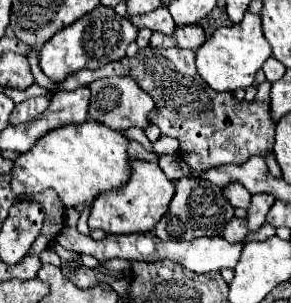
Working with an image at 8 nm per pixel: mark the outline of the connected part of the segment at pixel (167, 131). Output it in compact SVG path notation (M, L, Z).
M147 46L133 58L121 58L97 70L69 74L69 78L59 82L55 90L75 90L105 76L131 76L153 98L157 114L151 114L151 122L159 126L161 134L173 136L181 142L179 156L193 168L193 176L199 176L211 166L243 164L253 154L265 154L273 148L275 126L269 114L269 82L259 84L253 102L243 100L241 104L233 92L215 92L205 84L195 70L195 54L191 50Z

